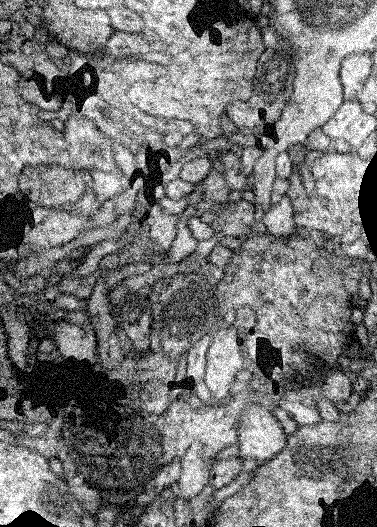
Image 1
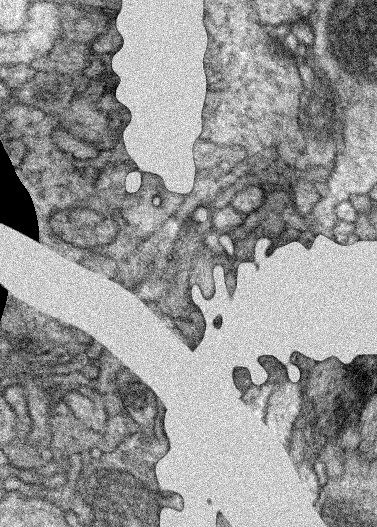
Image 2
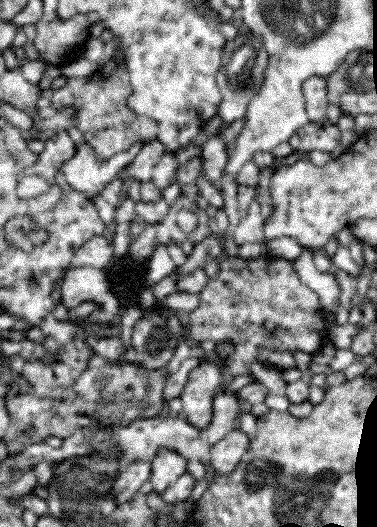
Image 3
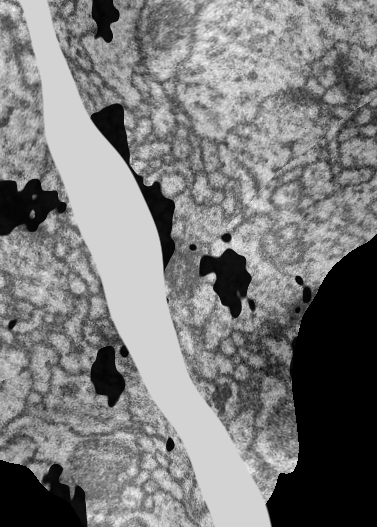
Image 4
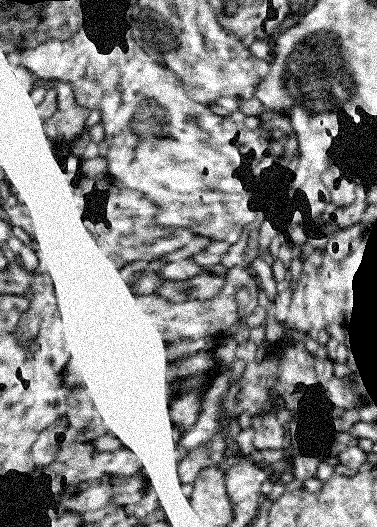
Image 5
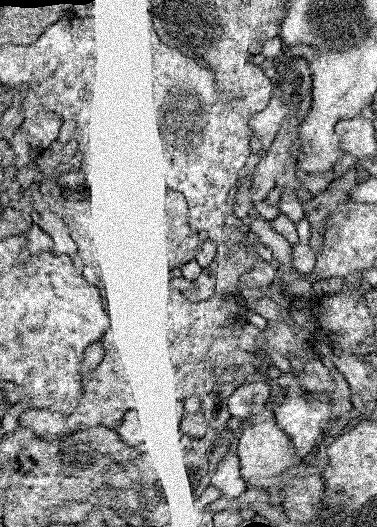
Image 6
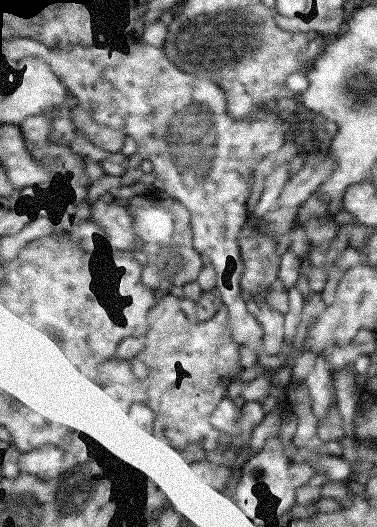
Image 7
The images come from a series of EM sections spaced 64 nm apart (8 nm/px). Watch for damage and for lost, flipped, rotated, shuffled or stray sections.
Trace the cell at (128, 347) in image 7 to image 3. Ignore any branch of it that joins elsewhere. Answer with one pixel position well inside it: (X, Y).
(83, 284)

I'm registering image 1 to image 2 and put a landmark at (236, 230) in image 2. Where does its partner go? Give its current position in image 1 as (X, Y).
(187, 196)

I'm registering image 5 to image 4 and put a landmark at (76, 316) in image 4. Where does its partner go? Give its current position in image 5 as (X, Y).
(209, 413)

